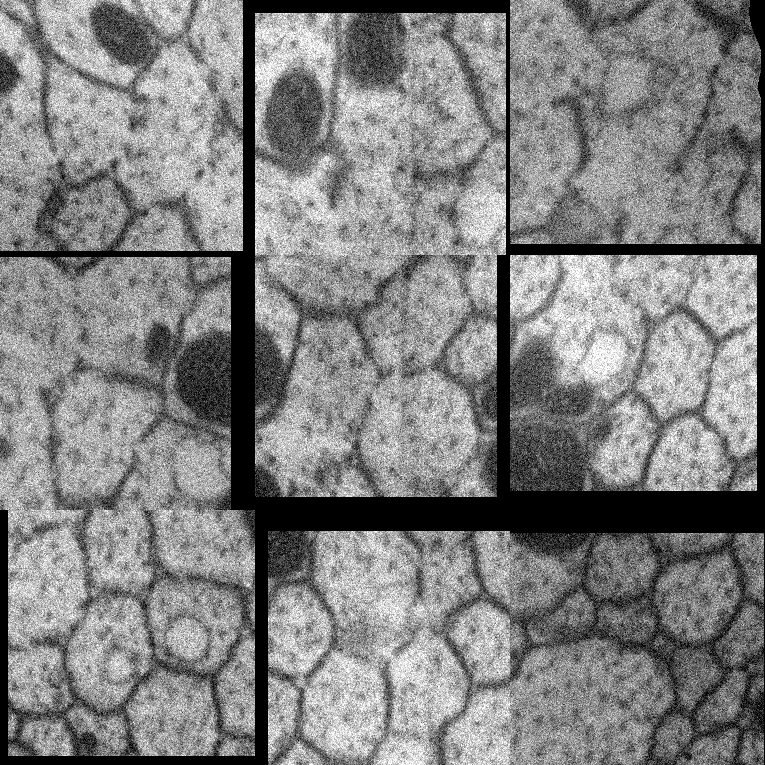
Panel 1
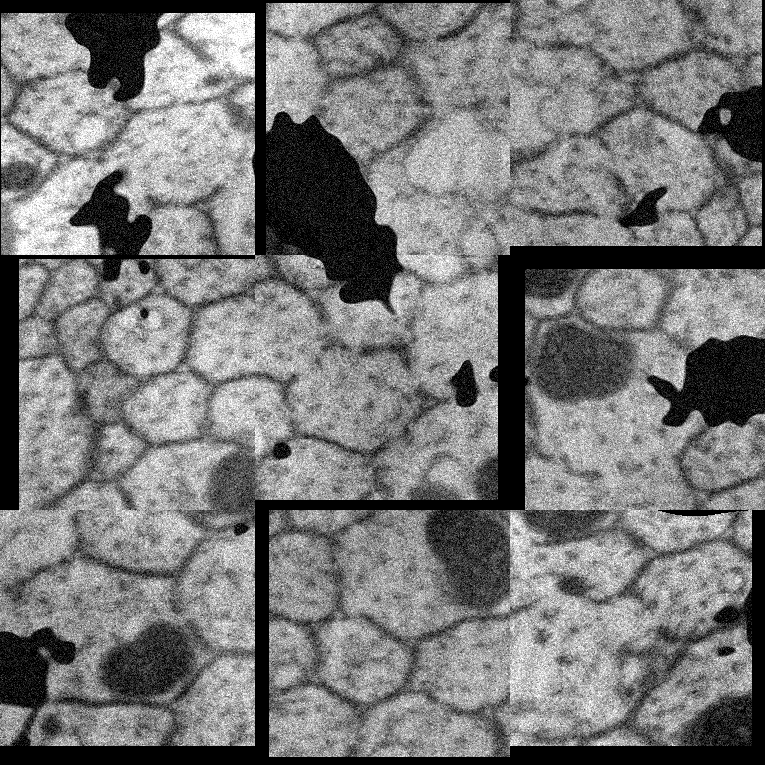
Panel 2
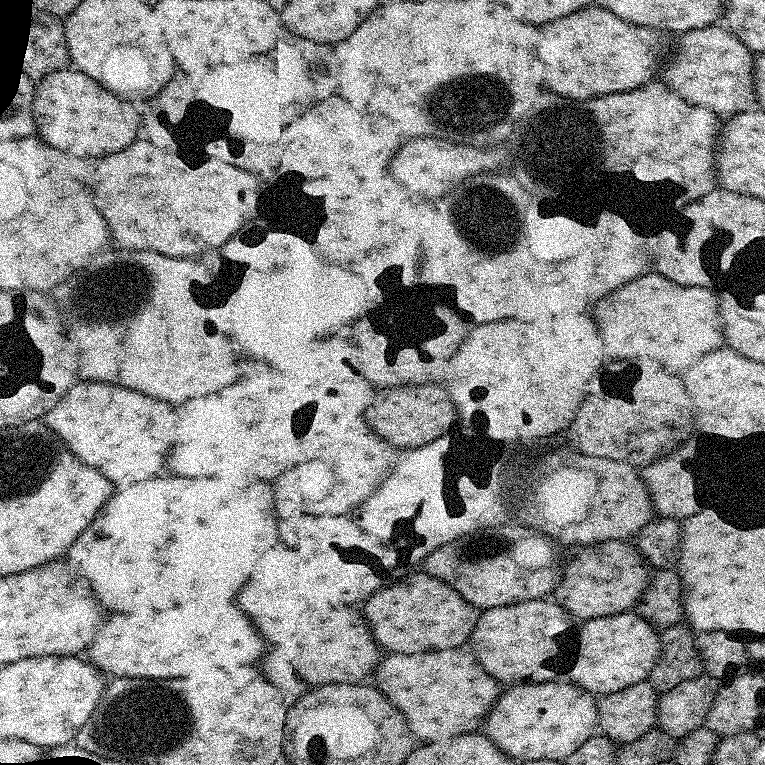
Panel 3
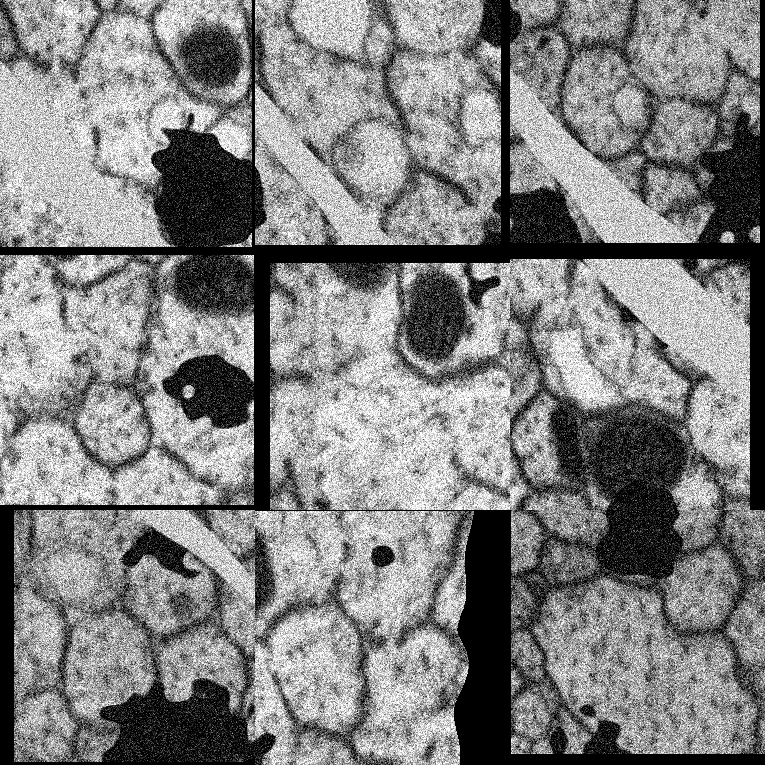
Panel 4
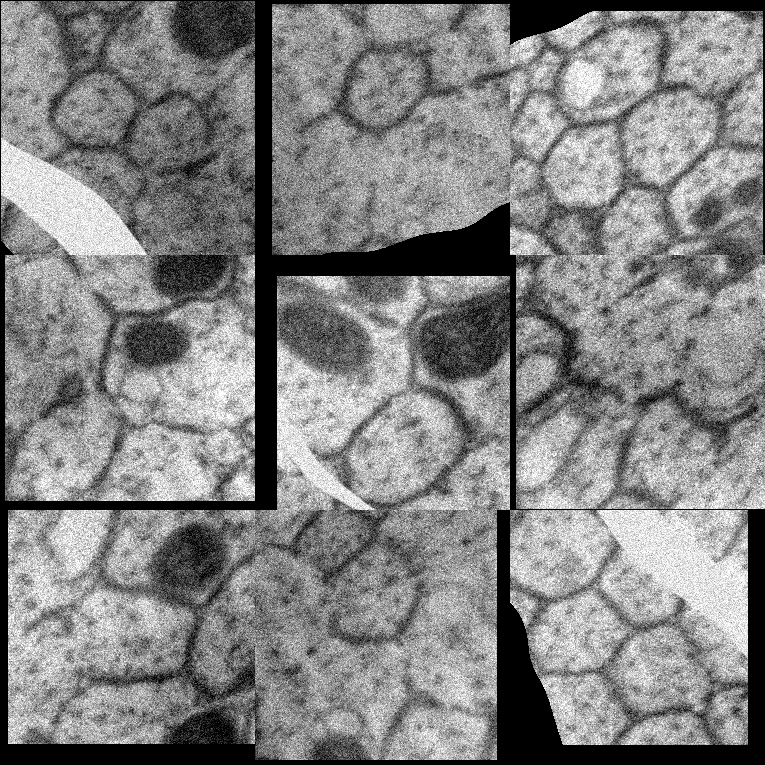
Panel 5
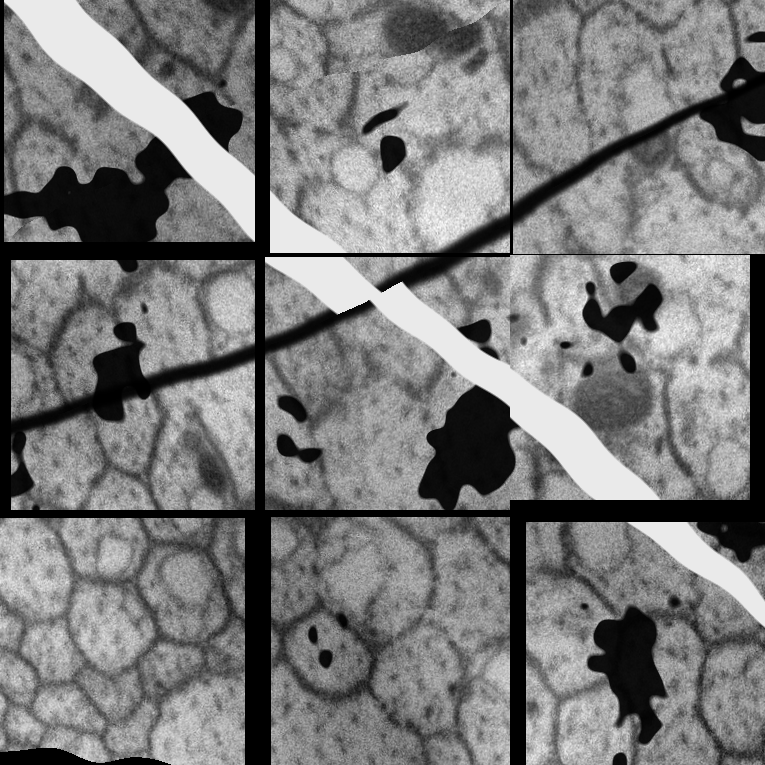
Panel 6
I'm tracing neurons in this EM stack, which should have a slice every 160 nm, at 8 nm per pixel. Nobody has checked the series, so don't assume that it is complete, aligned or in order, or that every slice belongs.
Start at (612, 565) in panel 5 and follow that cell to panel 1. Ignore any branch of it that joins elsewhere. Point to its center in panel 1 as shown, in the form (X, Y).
(288, 638)

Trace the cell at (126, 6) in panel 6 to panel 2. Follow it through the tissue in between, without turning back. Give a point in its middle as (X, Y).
(695, 580)

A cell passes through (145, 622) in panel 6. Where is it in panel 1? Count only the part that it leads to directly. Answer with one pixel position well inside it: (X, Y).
(695, 598)

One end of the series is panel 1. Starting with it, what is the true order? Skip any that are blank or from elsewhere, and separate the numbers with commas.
1, 4, 5, 2, 3, 6

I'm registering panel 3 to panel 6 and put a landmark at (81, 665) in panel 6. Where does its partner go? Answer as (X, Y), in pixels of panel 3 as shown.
(668, 682)

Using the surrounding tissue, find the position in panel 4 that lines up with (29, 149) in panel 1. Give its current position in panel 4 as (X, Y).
(164, 343)

